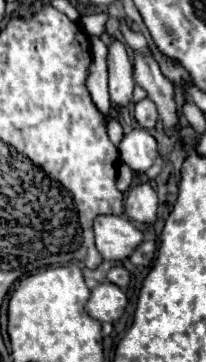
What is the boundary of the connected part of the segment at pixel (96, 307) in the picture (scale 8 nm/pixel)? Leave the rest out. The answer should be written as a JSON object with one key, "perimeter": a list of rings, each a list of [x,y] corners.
{"perimeter":[[[102,282],[92,290],[86,310],[92,318],[100,322],[116,322],[128,304],[126,294],[112,282]]]}

